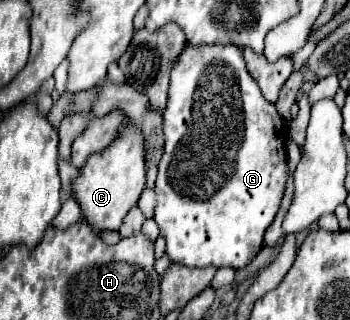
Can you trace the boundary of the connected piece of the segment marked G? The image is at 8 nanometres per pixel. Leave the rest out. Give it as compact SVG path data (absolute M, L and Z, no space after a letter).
M188 45L178 63L172 69L172 79L170 79L170 97L168 97L168 107L164 111L164 155L158 165L158 179L156 179L156 209L154 209L154 221L160 227L160 235L166 241L166 255L170 257L172 263L178 265L188 265L188 267L234 267L242 269L246 267L262 249L262 239L264 231L268 225L274 221L284 191L286 191L286 135L288 135L288 125L286 121L278 115L276 107L268 103L260 91L260 87L254 83L252 75L246 69L242 51L236 45L210 45L210 47L192 47Z

